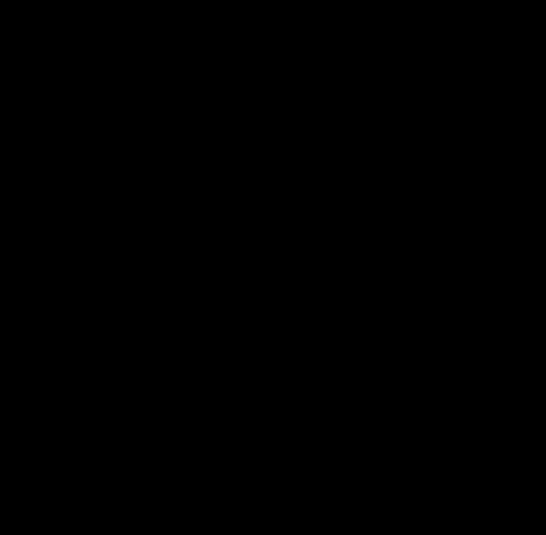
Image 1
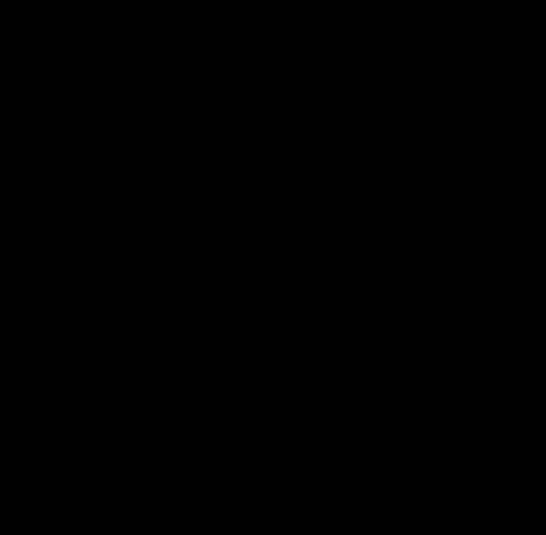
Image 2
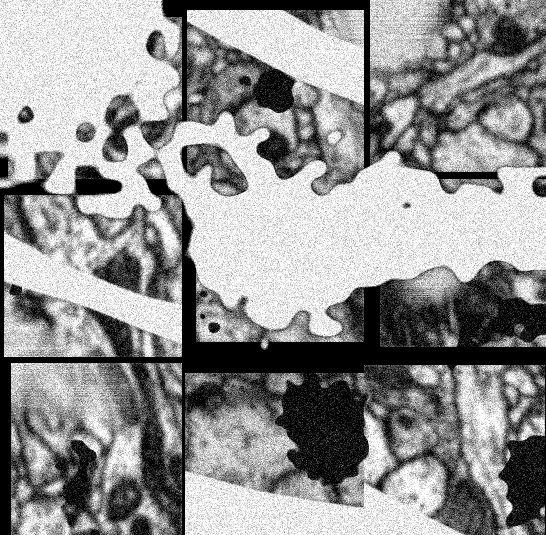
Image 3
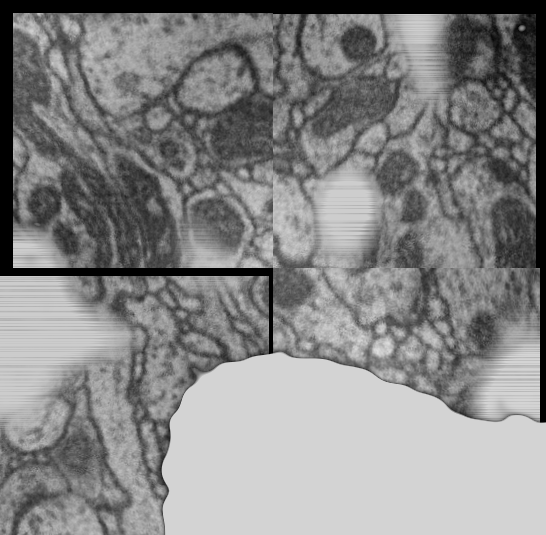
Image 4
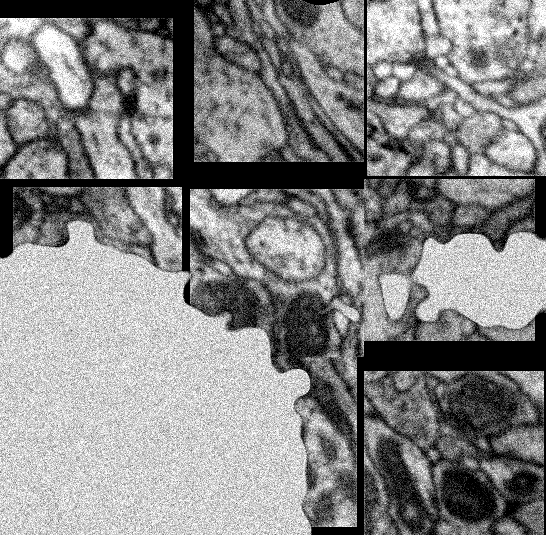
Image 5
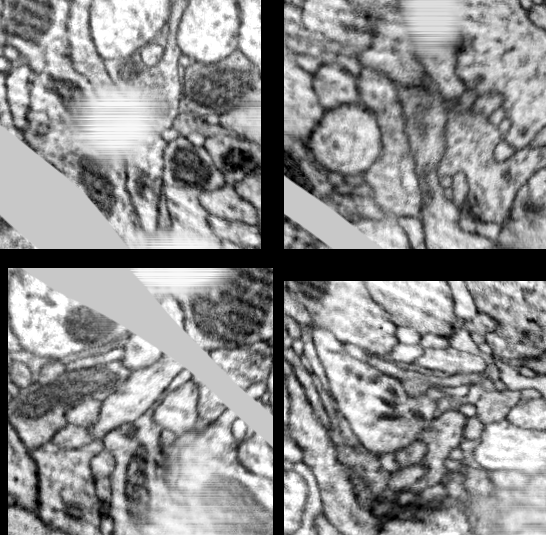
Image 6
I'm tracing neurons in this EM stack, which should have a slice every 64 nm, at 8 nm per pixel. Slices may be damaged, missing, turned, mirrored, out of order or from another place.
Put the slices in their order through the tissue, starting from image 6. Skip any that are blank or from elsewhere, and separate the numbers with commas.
6, 5, 4, 3

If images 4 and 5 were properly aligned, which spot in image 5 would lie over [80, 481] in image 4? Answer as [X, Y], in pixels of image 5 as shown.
[111, 226]

